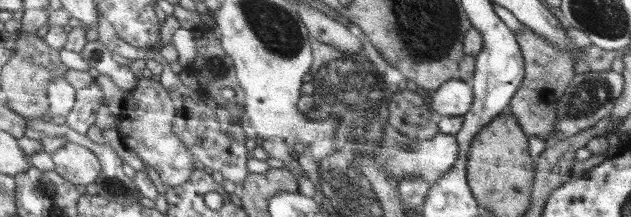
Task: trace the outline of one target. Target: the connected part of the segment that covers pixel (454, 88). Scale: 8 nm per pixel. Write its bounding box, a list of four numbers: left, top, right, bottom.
[429,76,473,116]

